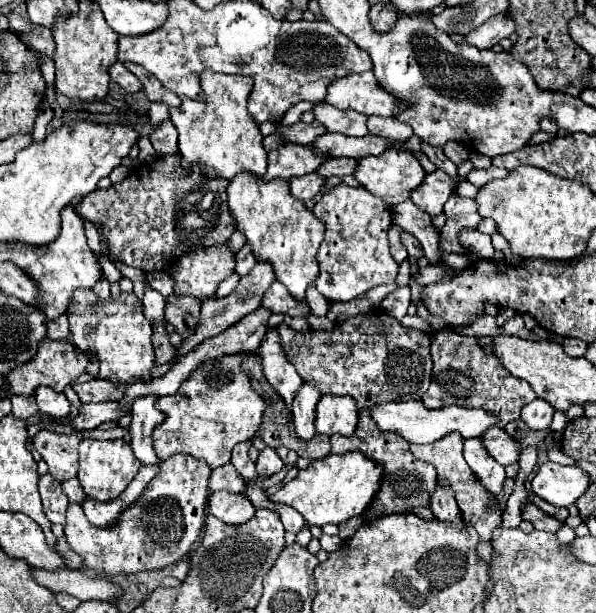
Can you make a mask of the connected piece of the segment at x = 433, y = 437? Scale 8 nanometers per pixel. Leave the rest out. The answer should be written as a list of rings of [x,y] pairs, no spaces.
[[[407,401],[407,403],[381,403],[375,405],[371,411],[371,417],[377,421],[379,429],[391,431],[395,435],[405,437],[409,443],[421,443],[429,445],[439,439],[443,439],[447,433],[457,431],[465,439],[479,437],[493,425],[497,425],[499,417],[485,409],[471,409],[471,407],[441,407],[441,409],[427,409],[421,401]]]

